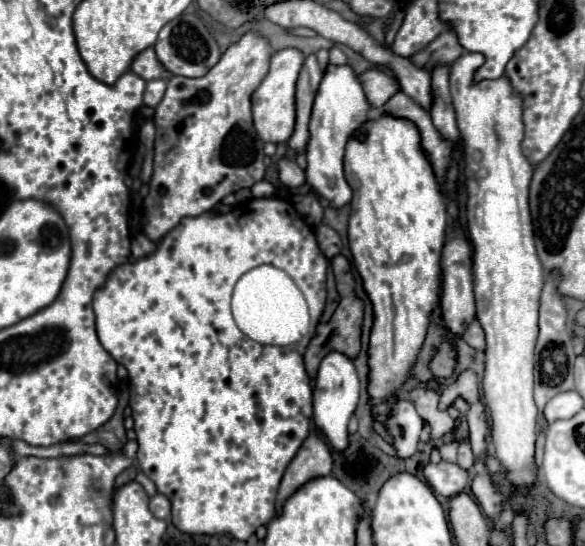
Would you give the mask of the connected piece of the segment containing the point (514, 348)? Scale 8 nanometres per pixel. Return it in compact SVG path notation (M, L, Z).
M463 53L451 65L451 99L457 113L459 133L465 145L465 187L467 187L467 227L473 243L473 283L477 301L477 321L481 323L487 339L485 349L485 375L483 395L491 409L495 455L503 463L507 477L513 485L531 487L535 483L535 433L537 433L537 407L533 403L533 347L537 339L537 311L539 295L543 289L543 265L535 251L533 221L529 213L529 183L533 167L521 151L523 141L523 99L513 91L507 75L499 79L475 81L475 73L485 63L481 53Z

